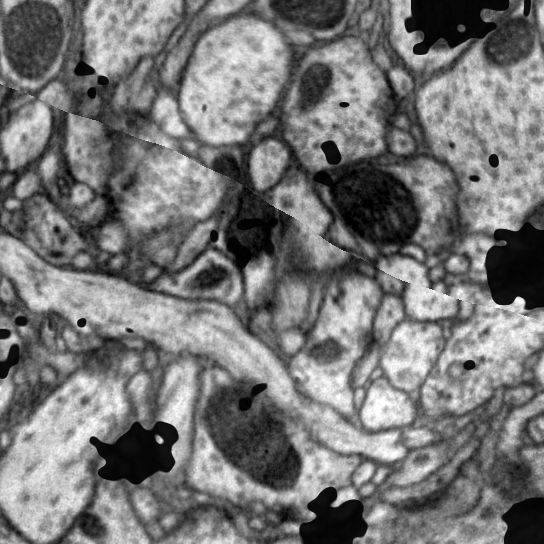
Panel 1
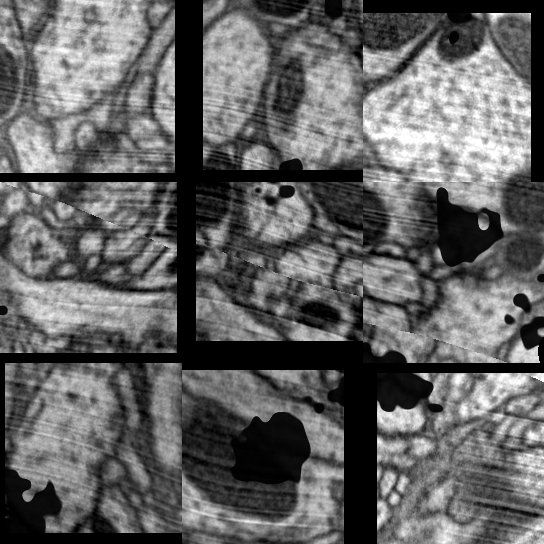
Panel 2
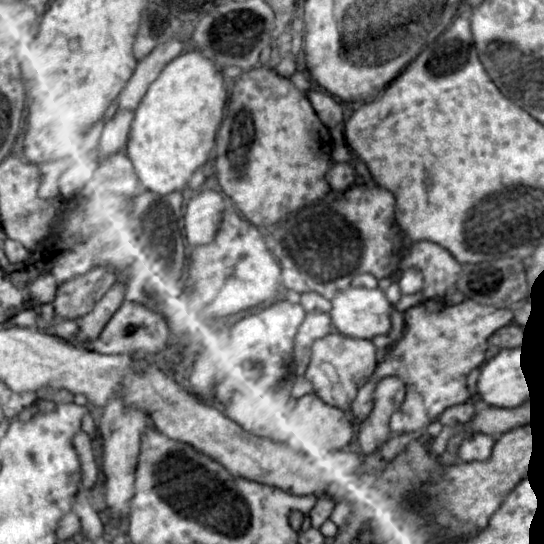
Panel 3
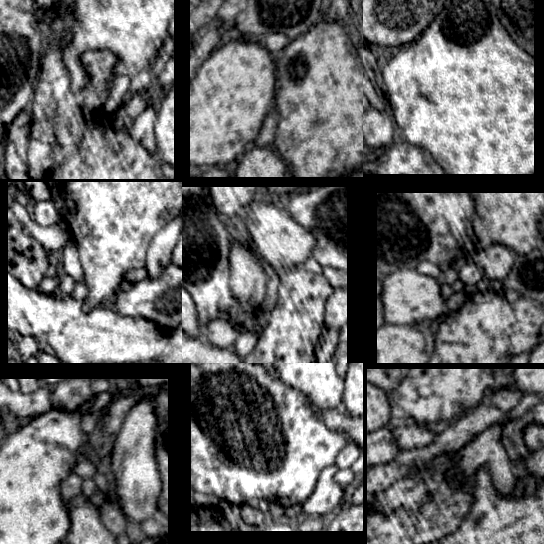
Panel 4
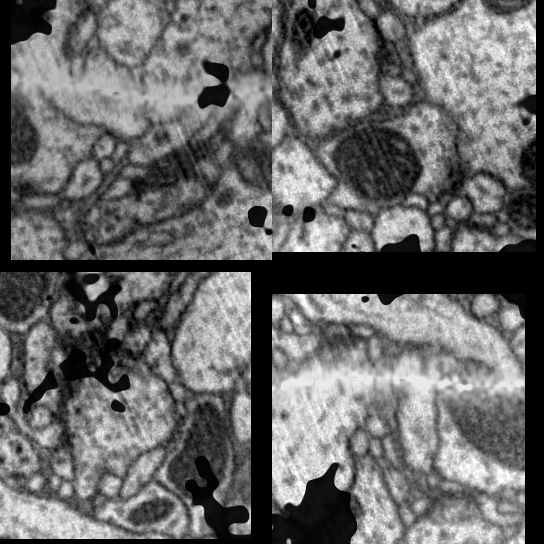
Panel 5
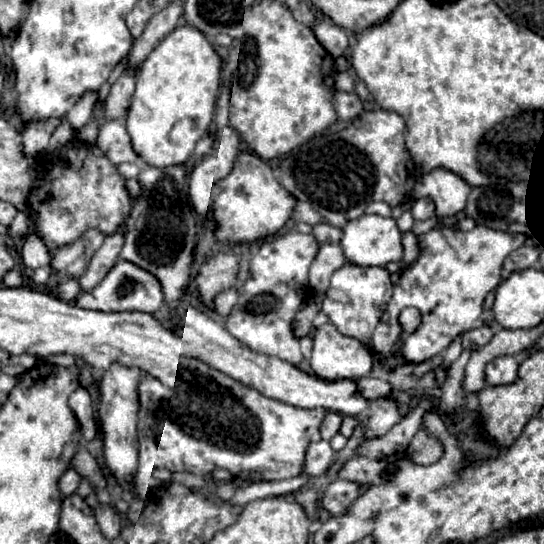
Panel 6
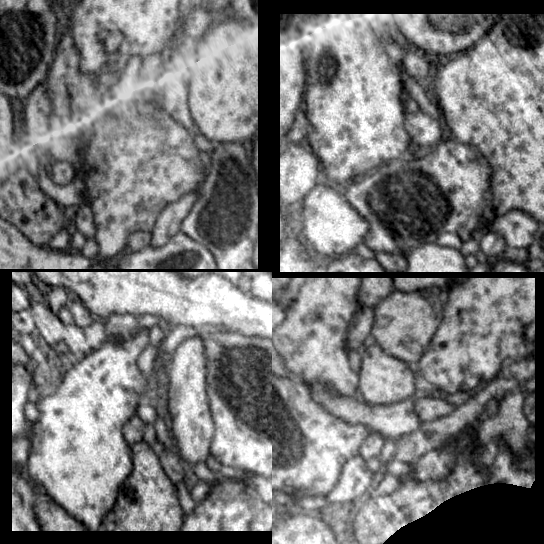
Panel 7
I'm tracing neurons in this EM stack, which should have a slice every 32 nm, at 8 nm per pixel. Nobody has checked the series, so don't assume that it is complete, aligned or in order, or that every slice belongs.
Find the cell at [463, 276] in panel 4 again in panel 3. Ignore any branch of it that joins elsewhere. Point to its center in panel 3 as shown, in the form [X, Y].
[413, 282]

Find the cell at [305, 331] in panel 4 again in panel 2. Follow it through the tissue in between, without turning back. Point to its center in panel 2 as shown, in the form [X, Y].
[330, 303]

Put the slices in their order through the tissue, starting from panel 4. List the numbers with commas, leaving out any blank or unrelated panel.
4, 7, 5, 1, 6, 2, 3

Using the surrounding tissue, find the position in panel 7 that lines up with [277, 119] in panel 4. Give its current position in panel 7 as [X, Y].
[308, 116]

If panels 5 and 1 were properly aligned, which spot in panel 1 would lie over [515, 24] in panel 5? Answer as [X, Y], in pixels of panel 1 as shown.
[513, 79]

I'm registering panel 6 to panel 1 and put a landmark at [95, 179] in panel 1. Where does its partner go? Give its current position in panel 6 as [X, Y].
[14, 197]

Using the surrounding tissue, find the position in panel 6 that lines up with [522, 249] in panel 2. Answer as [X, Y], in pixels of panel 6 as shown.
[494, 200]

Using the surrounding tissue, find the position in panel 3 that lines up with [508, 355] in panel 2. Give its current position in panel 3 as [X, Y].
[477, 382]

